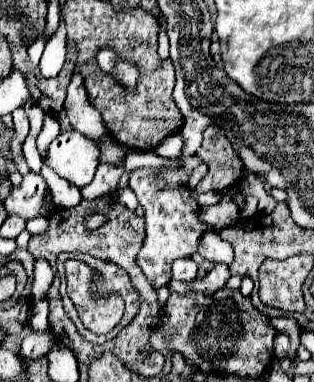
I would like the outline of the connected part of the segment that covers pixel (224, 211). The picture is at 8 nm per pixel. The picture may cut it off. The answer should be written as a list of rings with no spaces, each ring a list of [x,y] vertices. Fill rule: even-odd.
[[[224,194],[222,200],[212,206],[204,206],[200,210],[200,218],[208,222],[214,230],[222,230],[234,222],[238,222],[238,208],[234,200]]]

